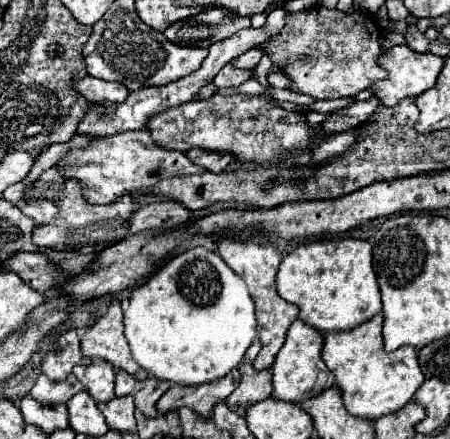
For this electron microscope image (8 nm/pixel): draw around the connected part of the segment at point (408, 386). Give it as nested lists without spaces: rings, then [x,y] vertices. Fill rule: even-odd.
[[[382,315],[372,317],[352,331],[326,333],[322,349],[322,359],[336,377],[336,385],[342,391],[346,411],[350,411],[354,417],[370,421],[396,413],[412,401],[416,389],[424,381],[416,355],[418,351],[414,347],[400,347],[392,353],[384,351]]]

